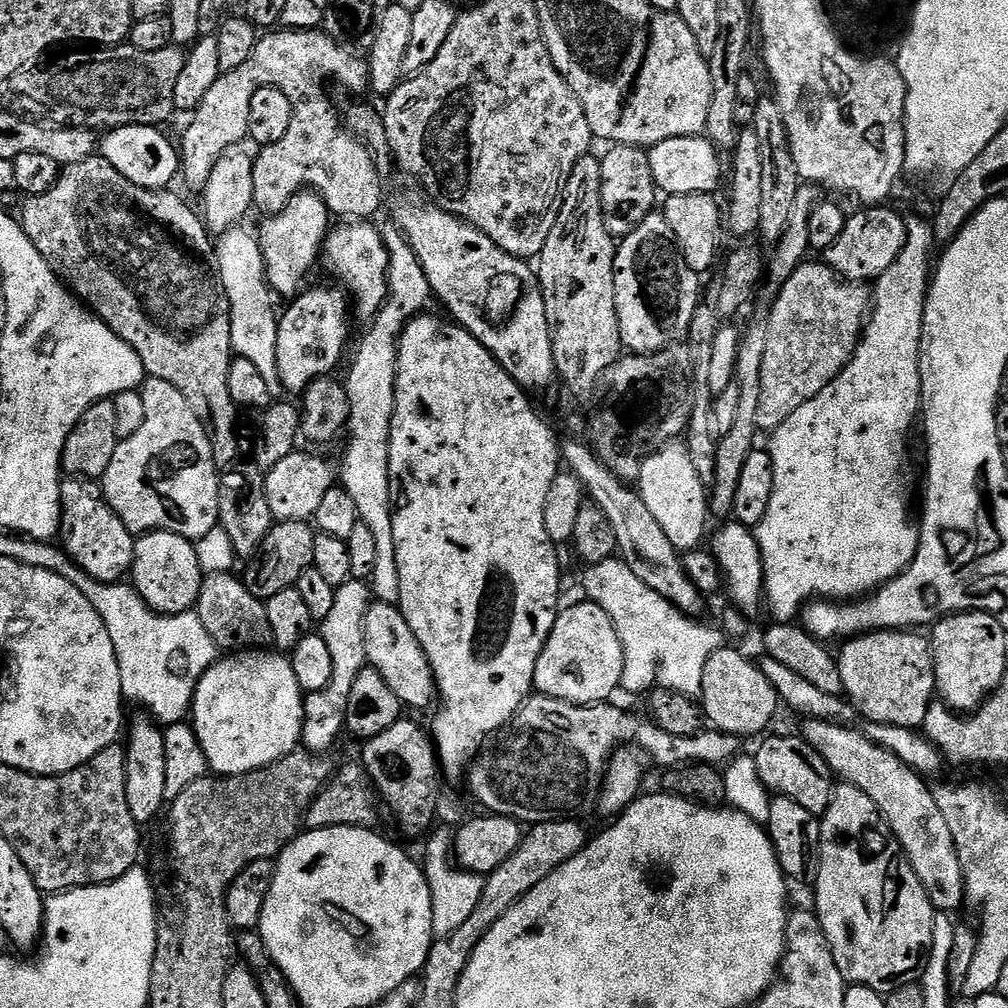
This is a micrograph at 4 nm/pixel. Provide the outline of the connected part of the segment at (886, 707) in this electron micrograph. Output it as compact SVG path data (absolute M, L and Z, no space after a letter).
M889 630L886 632L865 632L862 636L854 636L843 641L844 649L838 652L838 661L842 676L843 695L849 704L855 706L857 713L869 724L889 724L890 726L902 726L903 728L919 729L924 723L928 708L934 703L936 691L936 671L934 670L934 658L932 657L932 646L927 635L919 636L916 630Z

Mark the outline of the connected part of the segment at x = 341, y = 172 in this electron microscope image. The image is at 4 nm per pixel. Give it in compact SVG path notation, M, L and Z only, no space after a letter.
M272 30L261 35L254 46L254 54L238 70L223 73L214 82L213 88L206 93L206 98L191 113L192 125L178 140L178 151L182 163L182 180L196 190L203 190L206 178L210 178L210 170L222 158L229 148L239 145L248 134L250 118L250 102L260 88L277 88L290 98L290 106L294 106L294 118L290 118L290 130L286 130L282 142L274 142L270 146L260 148L254 156L254 198L252 203L255 211L264 212L265 217L278 214L296 192L311 190L324 199L329 213L333 217L341 216L344 222L368 222L380 208L384 200L384 188L380 185L381 169L376 167L376 158L367 144L360 140L348 128L347 123L336 113L328 92L324 89L324 79L333 76L348 92L360 92L369 87L368 62L363 55L355 56L347 52L323 30Z

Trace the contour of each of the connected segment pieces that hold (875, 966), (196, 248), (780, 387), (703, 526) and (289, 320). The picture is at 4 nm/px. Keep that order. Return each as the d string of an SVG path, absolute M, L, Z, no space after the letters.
M843 782L835 785L830 806L820 822L820 865L814 885L816 905L814 911L820 919L826 942L830 942L830 954L834 954L834 966L842 974L845 985L861 984L887 994L907 984L919 981L928 949L932 946L934 922L938 915L933 908L918 874L900 849L900 843L892 837L883 814L866 798L862 790Z
M97 154L86 158L86 162L74 162L67 165L61 171L58 182L46 194L27 197L23 201L23 204L25 203L24 209L22 209L23 204L19 209L18 219L24 233L30 238L30 242L34 242L38 254L42 254L44 261L52 267L56 278L63 280L65 285L85 305L91 307L99 320L106 322L106 326L110 326L110 330L114 330L114 334L118 334L118 338L122 338L122 342L126 342L132 347L134 354L138 354L138 358L142 358L145 373L151 379L170 382L170 386L175 386L182 394L182 398L186 398L186 402L190 402L190 410L194 410L194 414L198 414L202 426L208 431L210 450L214 454L216 471L220 474L220 493L218 494L219 527L224 528L226 534L230 536L230 542L237 557L249 556L248 558L252 558L259 553L261 546L264 544L264 539L270 534L274 521L270 510L270 502L266 498L266 490L264 489L265 473L252 462L236 464L240 460L240 440L236 437L235 432L238 409L230 398L230 366L234 359L232 343L230 342L230 302L226 298L226 290L222 286L217 269L213 267L209 260L214 252L214 240L202 219L201 213L197 209L195 212L178 193L172 191L134 186L134 182L130 182L130 178L118 174L118 170L114 170L114 166L110 166L108 160Z
M823 262L800 264L798 270L779 285L777 292L780 293L772 304L772 313L766 317L766 358L762 358L762 395L758 401L758 426L764 434L775 433L802 402L814 398L818 390L826 390L826 386L842 374L856 353L874 307L874 292L867 283L845 280Z
M673 442L647 456L640 466L638 491L650 514L654 514L658 526L666 530L666 538L670 538L677 552L683 554L703 545L700 543L704 535L705 540L709 535L710 492L706 481L698 474L698 470L694 470L694 462L690 462L687 443Z
M320 284L301 291L279 317L278 374L289 393L303 394L315 380L331 377L344 356L344 347L348 344L350 297L343 287L335 287Z

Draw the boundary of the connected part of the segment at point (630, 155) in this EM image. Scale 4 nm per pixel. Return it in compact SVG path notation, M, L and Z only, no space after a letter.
M617 144L602 156L602 214L606 230L613 238L628 236L657 207L658 189L650 174L647 151L633 144Z

